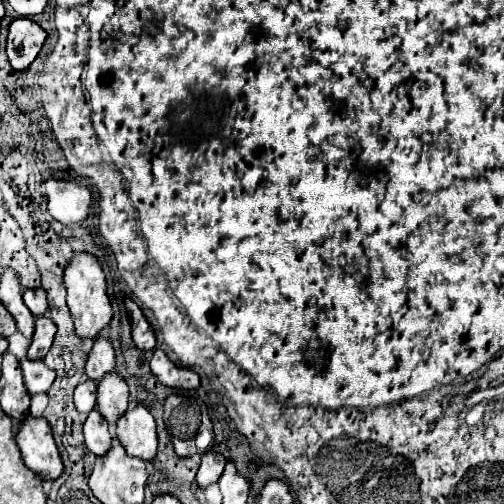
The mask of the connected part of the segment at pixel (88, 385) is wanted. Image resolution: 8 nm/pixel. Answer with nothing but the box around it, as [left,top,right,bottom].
[74,380,96,414]

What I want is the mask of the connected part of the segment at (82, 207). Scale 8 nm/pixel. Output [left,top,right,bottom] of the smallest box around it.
[44,178,92,226]

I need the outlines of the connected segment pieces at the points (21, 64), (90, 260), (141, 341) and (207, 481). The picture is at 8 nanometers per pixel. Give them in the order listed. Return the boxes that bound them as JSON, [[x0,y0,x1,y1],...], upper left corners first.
[[8,18,46,70],[64,254,112,338],[126,298,156,350],[196,450,226,488]]

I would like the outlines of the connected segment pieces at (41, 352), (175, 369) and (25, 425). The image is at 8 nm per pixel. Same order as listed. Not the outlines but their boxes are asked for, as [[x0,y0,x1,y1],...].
[[28,316,56,360],[150,350,200,390],[16,418,64,480]]

